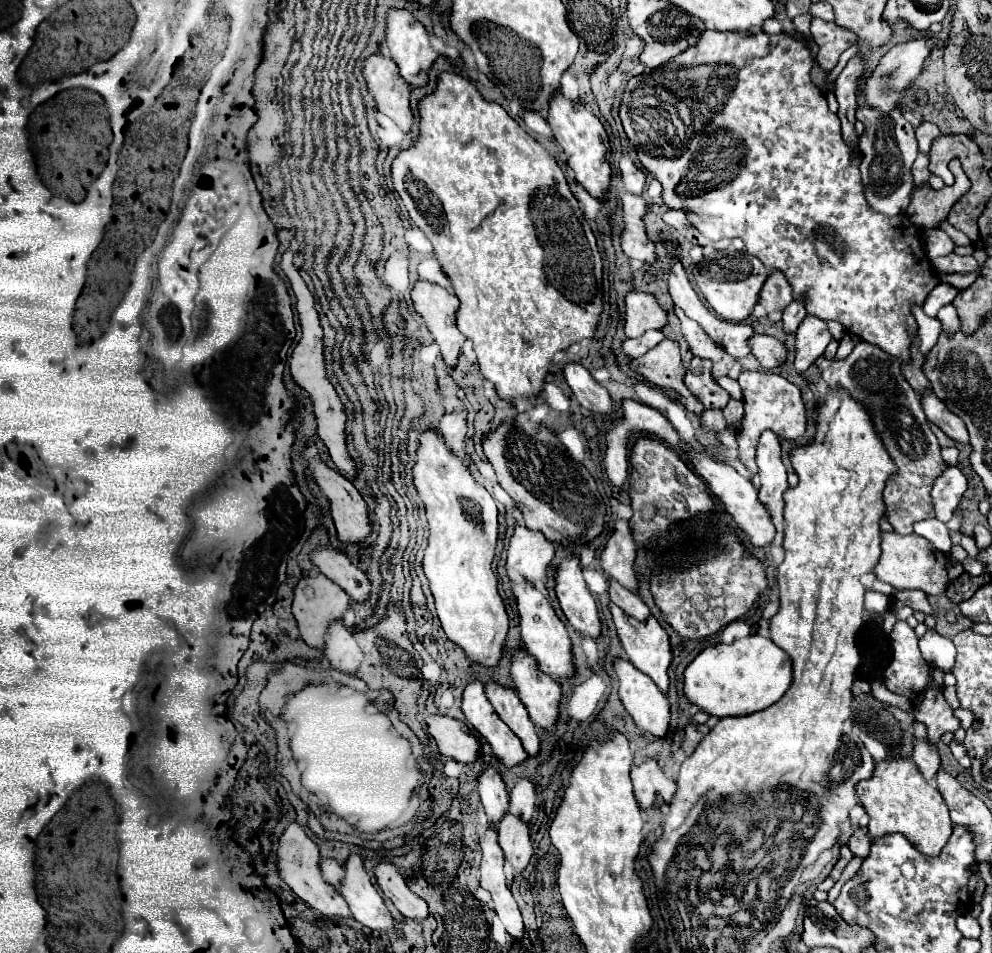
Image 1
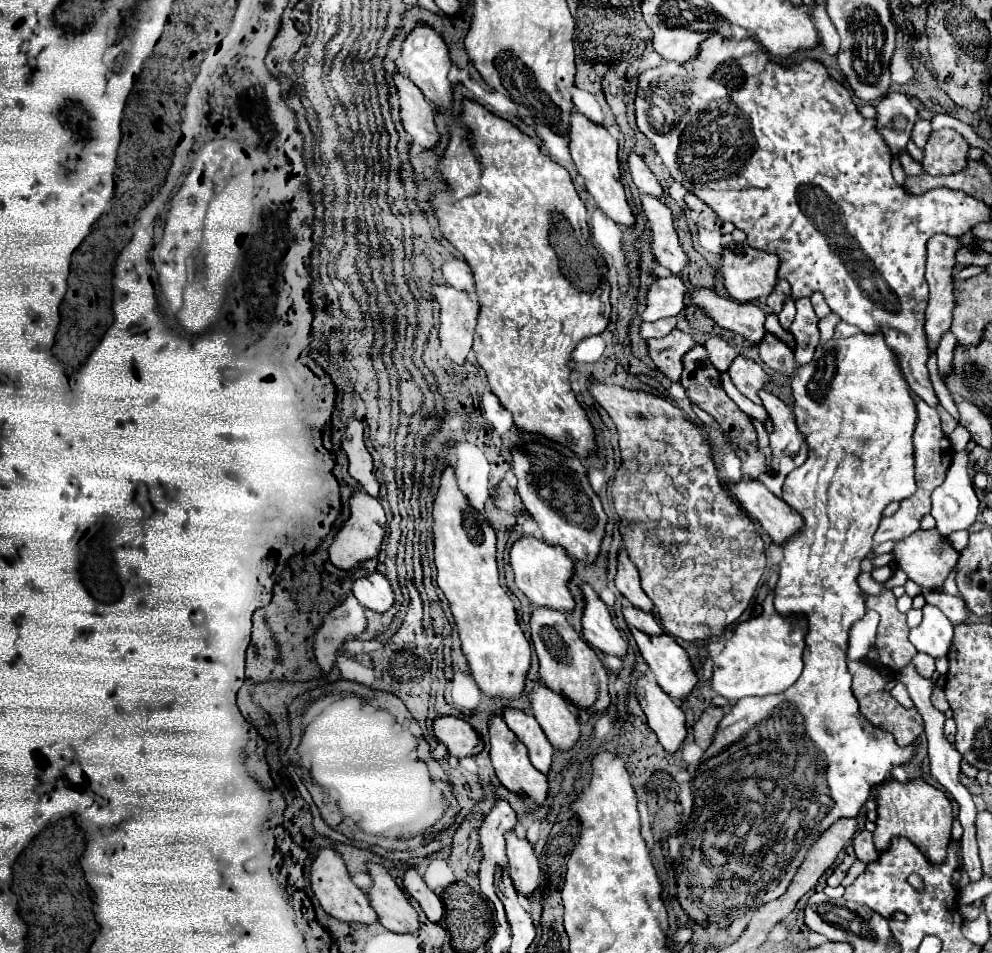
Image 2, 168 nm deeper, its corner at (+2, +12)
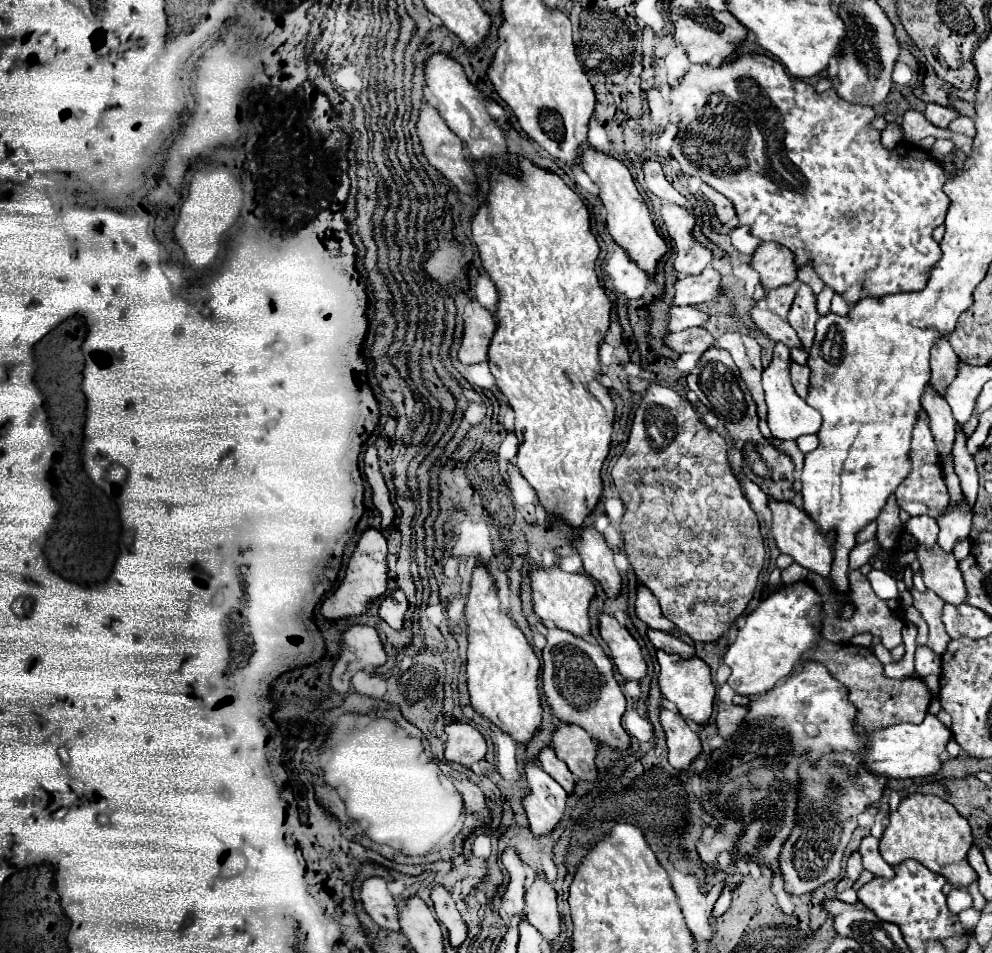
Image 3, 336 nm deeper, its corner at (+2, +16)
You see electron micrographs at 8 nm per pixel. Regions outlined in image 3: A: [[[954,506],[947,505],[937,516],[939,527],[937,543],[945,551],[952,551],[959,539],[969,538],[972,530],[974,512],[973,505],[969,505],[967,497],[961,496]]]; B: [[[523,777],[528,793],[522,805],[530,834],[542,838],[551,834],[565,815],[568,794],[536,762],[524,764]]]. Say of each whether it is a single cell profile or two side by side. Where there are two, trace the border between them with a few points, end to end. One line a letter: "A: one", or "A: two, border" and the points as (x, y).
A: one
B: one

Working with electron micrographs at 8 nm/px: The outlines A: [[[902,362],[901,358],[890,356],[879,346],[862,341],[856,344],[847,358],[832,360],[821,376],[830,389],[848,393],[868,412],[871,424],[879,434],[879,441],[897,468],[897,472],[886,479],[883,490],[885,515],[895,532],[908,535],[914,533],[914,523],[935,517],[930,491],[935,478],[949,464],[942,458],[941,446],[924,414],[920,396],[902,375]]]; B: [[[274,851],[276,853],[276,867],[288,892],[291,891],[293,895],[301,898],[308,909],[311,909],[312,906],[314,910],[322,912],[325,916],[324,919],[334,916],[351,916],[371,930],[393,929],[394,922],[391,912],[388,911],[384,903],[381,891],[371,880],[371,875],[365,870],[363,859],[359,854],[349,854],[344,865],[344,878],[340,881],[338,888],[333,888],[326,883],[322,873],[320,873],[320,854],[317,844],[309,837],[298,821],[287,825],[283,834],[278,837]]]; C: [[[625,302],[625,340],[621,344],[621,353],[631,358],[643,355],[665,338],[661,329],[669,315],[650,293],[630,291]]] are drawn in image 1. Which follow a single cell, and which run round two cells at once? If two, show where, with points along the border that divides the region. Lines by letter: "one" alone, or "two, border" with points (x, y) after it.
A: one
B: two, border (337, 888), (336, 890), (346, 902), (351, 915)
C: two, border (660, 330), (648, 329), (637, 337), (625, 339)

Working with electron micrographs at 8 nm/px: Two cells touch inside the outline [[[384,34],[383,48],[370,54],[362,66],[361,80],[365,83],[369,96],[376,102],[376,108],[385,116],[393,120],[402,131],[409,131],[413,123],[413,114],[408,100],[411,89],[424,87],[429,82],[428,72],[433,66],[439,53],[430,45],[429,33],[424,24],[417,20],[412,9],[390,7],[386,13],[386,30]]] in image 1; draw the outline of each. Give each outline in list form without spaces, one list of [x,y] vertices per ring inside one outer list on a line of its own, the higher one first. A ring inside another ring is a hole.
[[[390,7],[386,13],[386,30],[383,48],[398,65],[402,78],[411,89],[424,87],[429,82],[428,72],[439,53],[430,45],[429,33],[424,24],[417,20],[412,9]]]
[[[381,47],[373,54],[370,54],[364,60],[361,71],[361,80],[365,83],[365,88],[370,94],[369,96],[376,102],[377,110],[390,117],[402,131],[409,131],[413,123],[413,114],[408,100],[411,87],[406,79],[402,78],[398,65],[390,58],[388,52]]]

